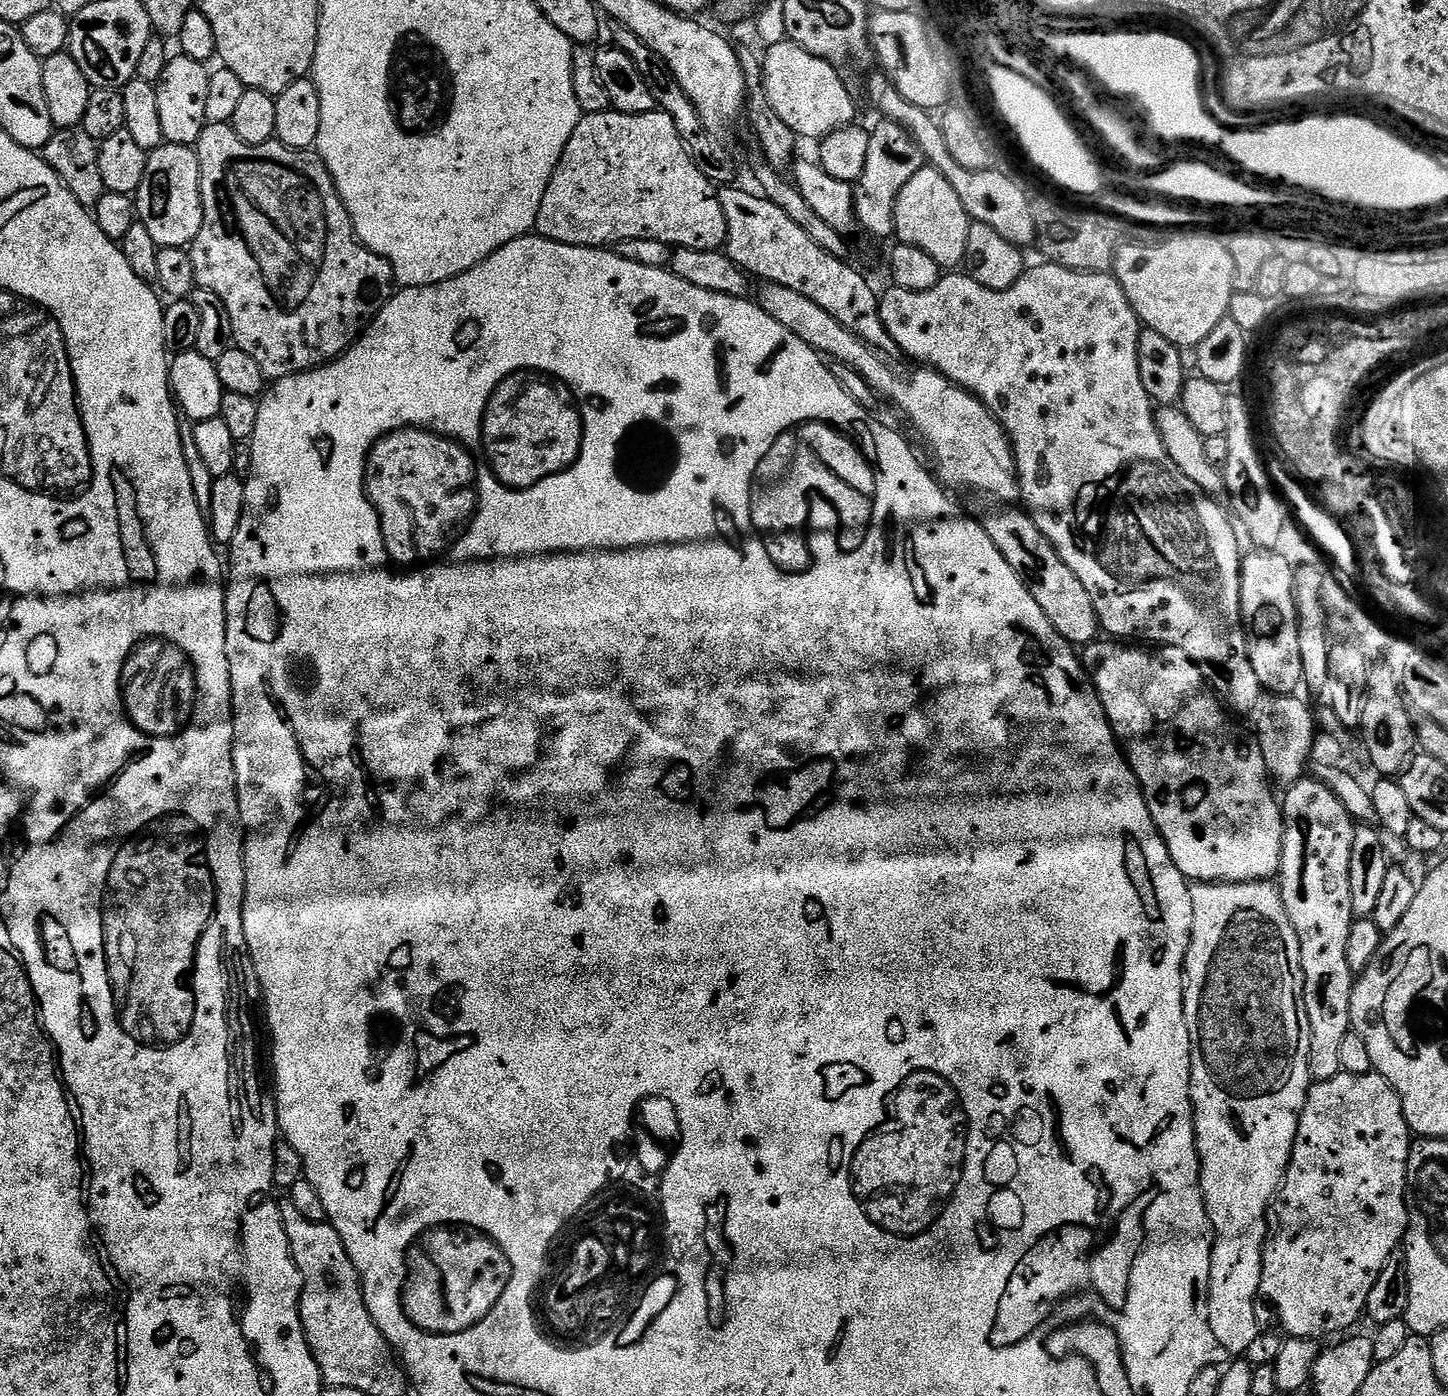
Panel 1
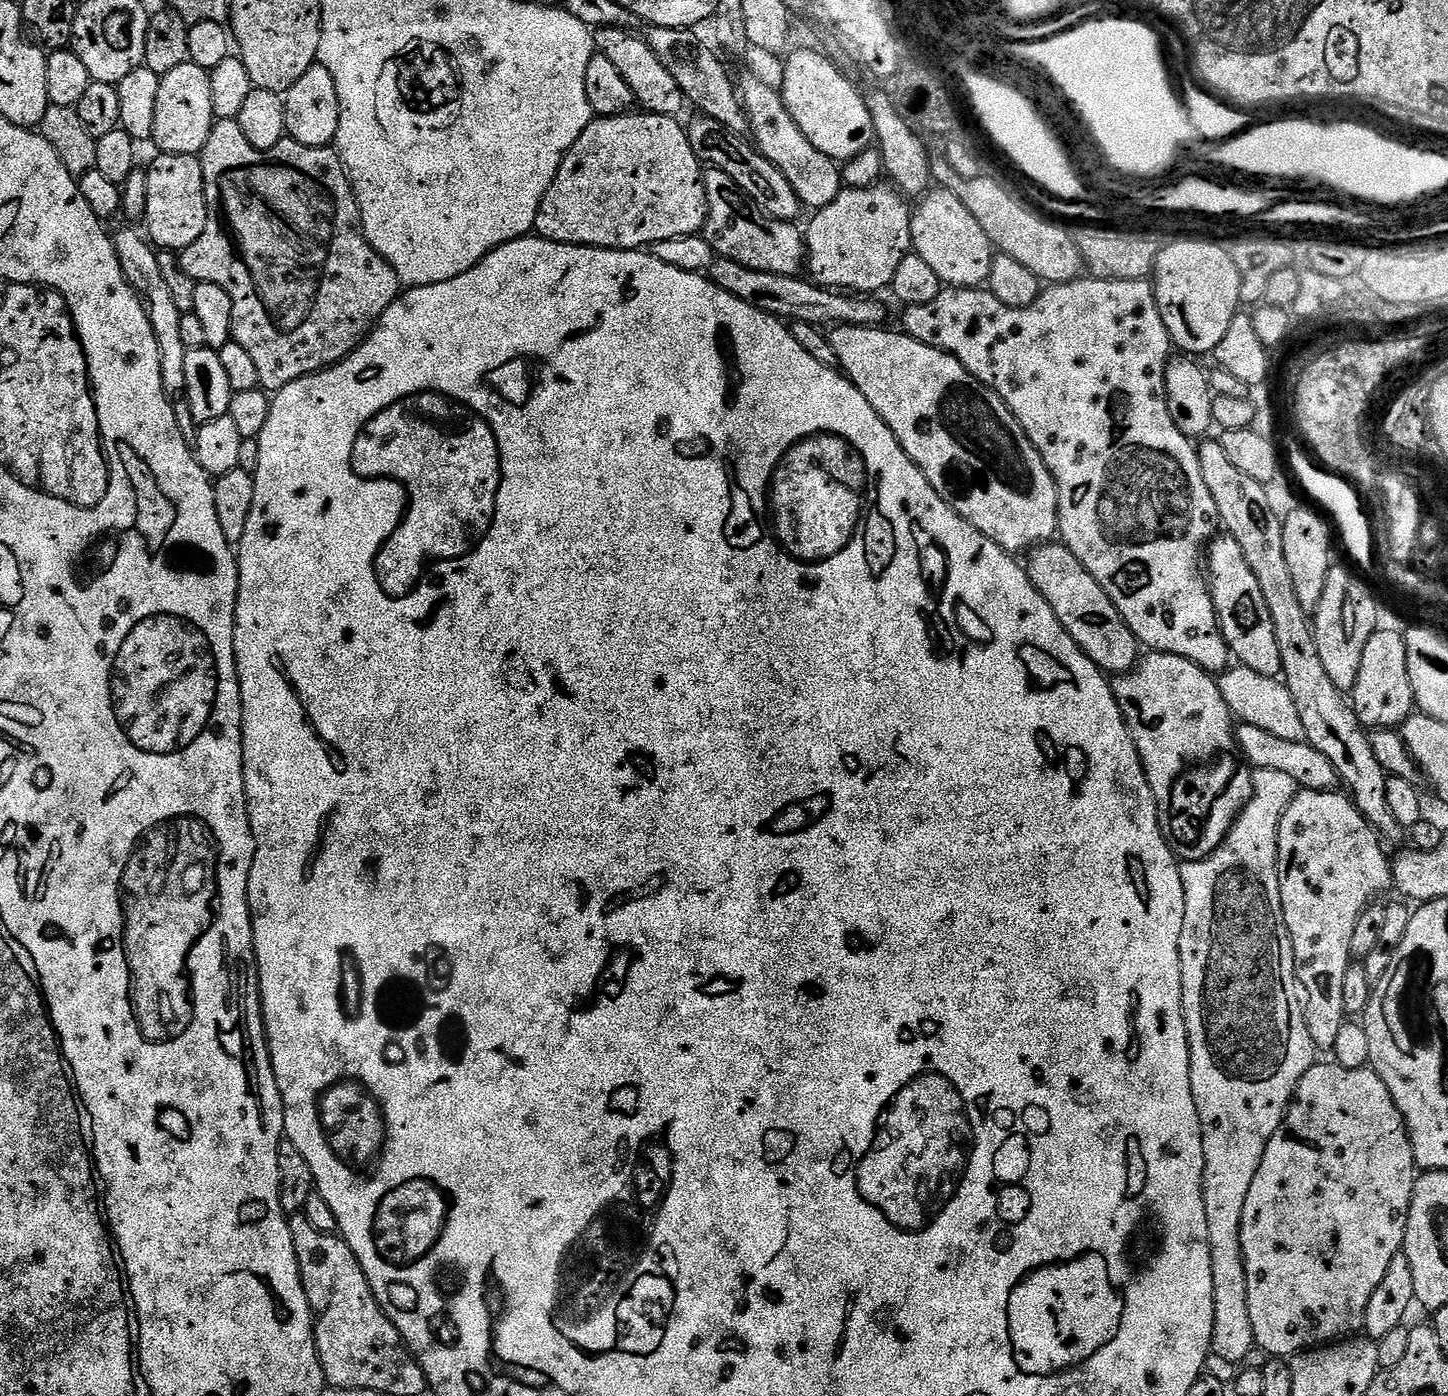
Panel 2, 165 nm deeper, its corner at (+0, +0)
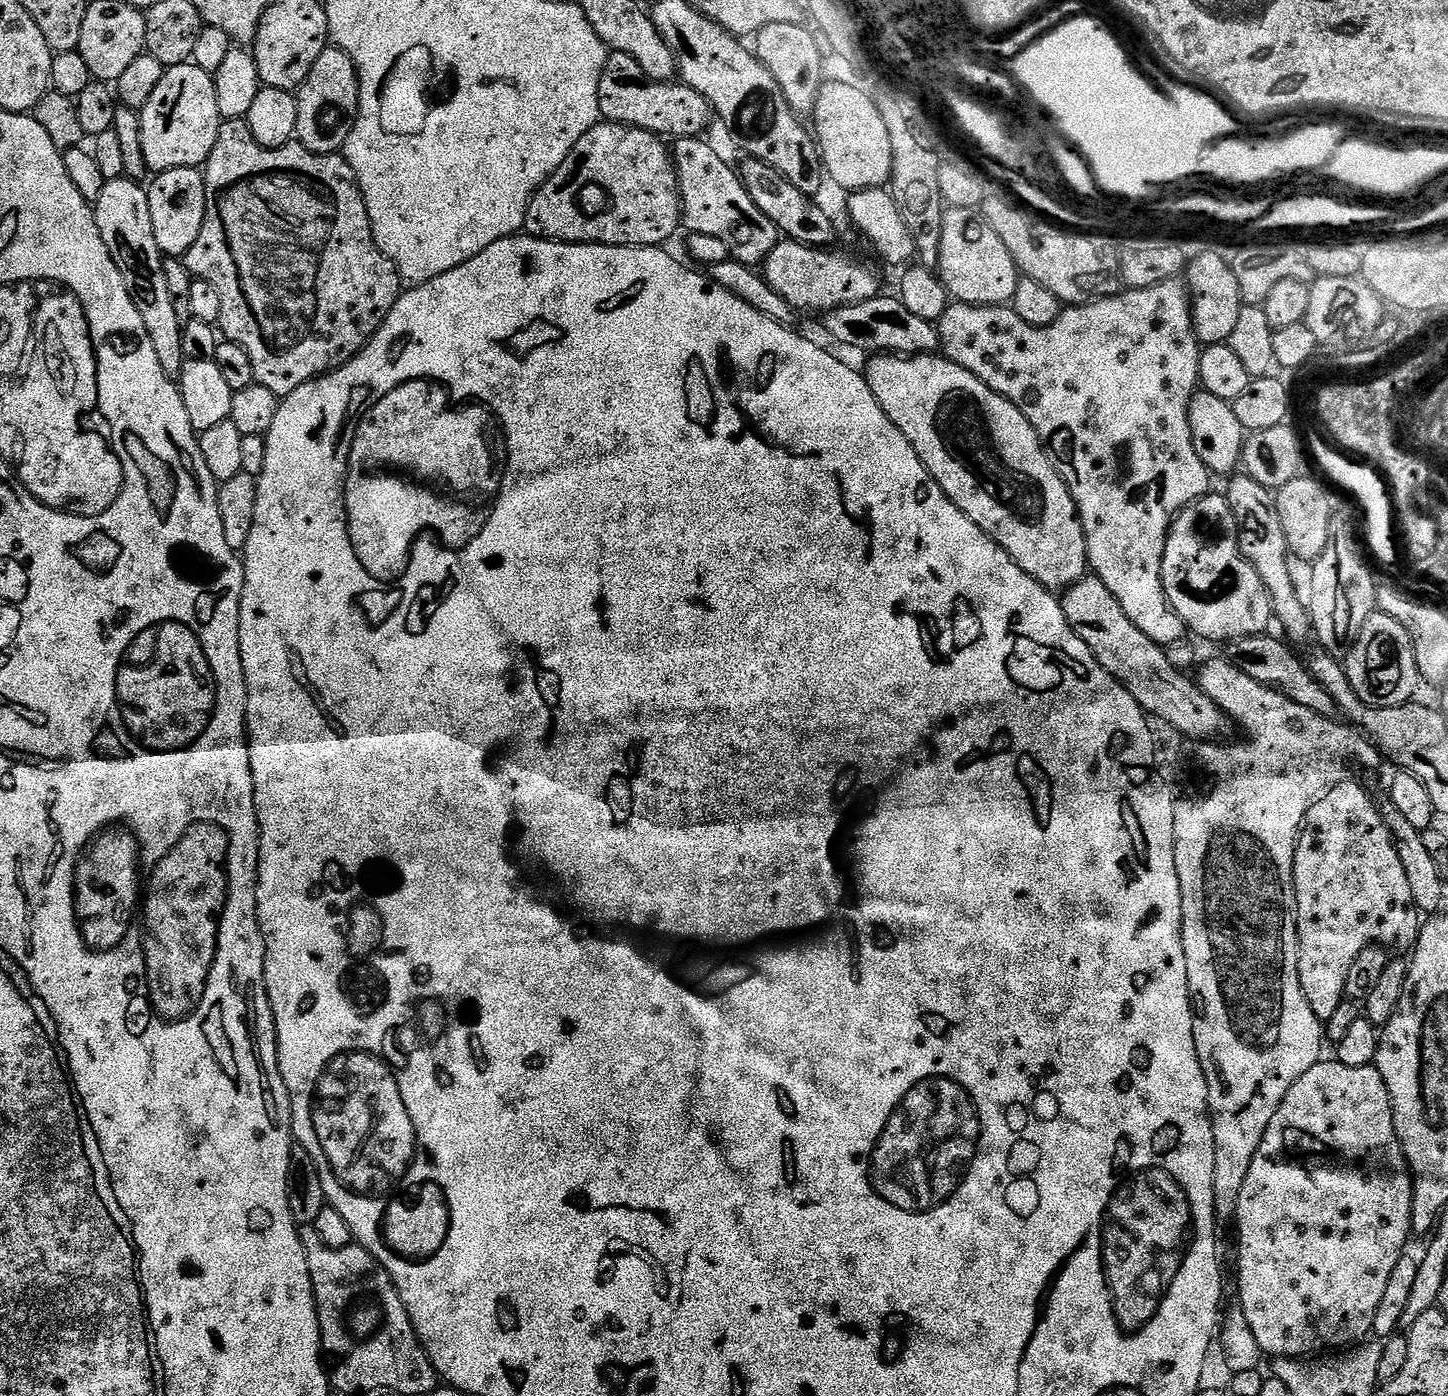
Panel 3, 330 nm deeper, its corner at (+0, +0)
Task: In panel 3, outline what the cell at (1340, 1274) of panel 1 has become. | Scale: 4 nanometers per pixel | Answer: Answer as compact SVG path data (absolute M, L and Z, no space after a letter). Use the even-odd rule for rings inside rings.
M1329 1058L1329 1060L1327 1060L1328 1059L1325 1059L1323 1062L1313 1066L1310 1070L1306 1070L1306 1074L1302 1074L1302 1078L1298 1078L1298 1082L1294 1082L1294 1086L1290 1086L1286 1098L1282 1098L1282 1102L1278 1106L1274 1118L1270 1118L1270 1126L1266 1126L1266 1134L1262 1134L1262 1142L1258 1146L1258 1150L1250 1162L1250 1171L1246 1174L1246 1182L1242 1182L1242 1194L1238 1194L1238 1206L1236 1207L1236 1214L1234 1217L1236 1236L1240 1239L1240 1249L1236 1252L1236 1280L1240 1283L1240 1300L1238 1300L1238 1306L1246 1314L1246 1322L1250 1322L1250 1330L1254 1330L1254 1338L1258 1338L1258 1346L1265 1357L1312 1358L1317 1354L1327 1353L1329 1350L1347 1349L1349 1346L1363 1341L1365 1337L1371 1333L1374 1314L1378 1312L1378 1302L1382 1302L1382 1293L1386 1291L1386 1282L1390 1282L1390 1274L1393 1272L1394 1266L1398 1266L1400 1259L1406 1255L1407 1248L1404 1247L1408 1244L1408 1236L1411 1237L1413 1235L1413 1178L1408 1167L1408 1159L1404 1156L1404 1151L1402 1150L1400 1139L1396 1133L1396 1127L1394 1126L1394 1114L1392 1113L1390 1094L1386 1090L1386 1082L1382 1082L1382 1074L1375 1068L1375 1066L1346 1066L1345 1064L1341 1064L1340 1061L1335 1058Z

